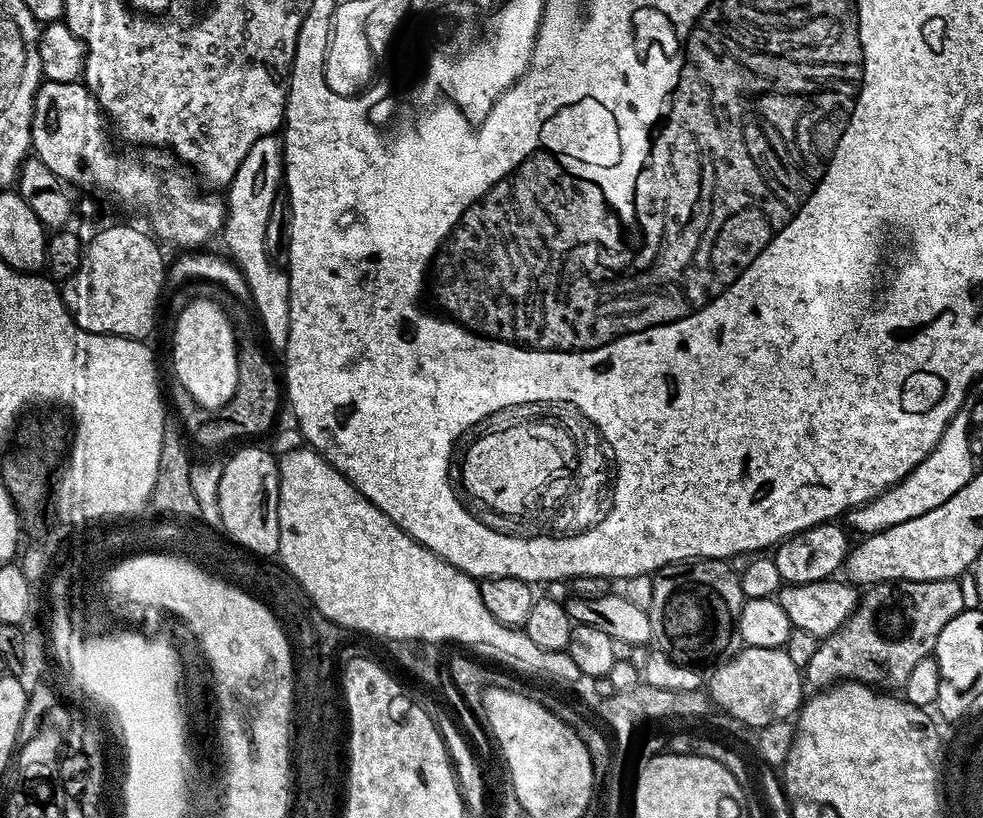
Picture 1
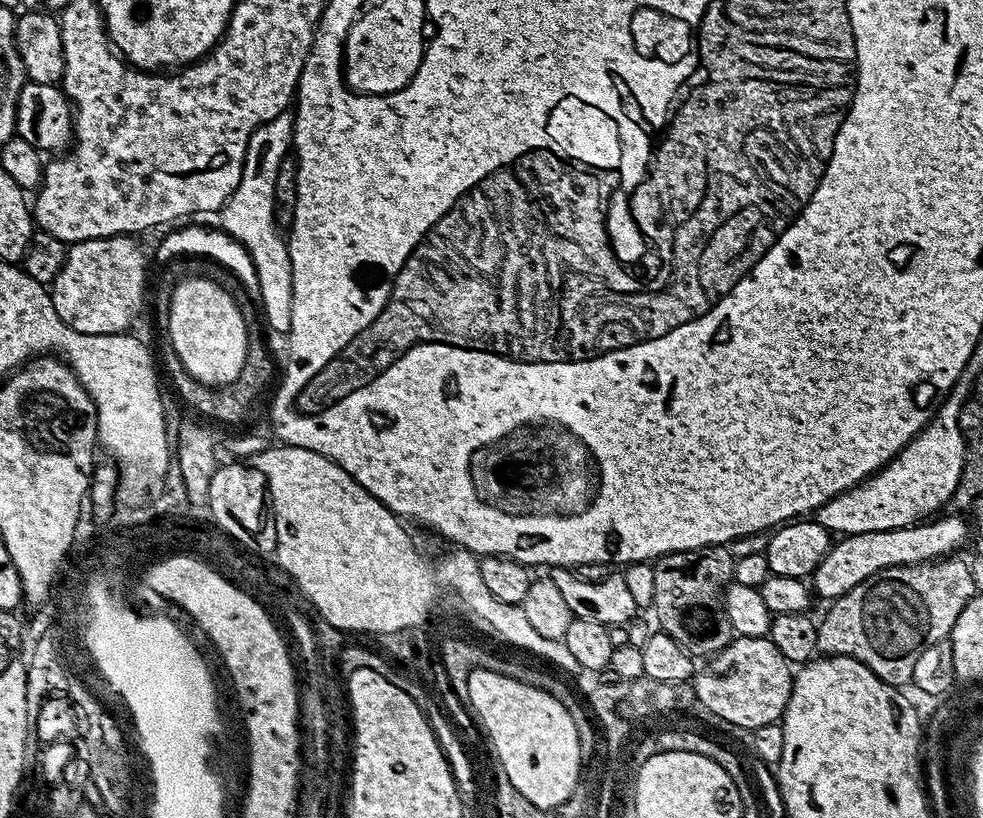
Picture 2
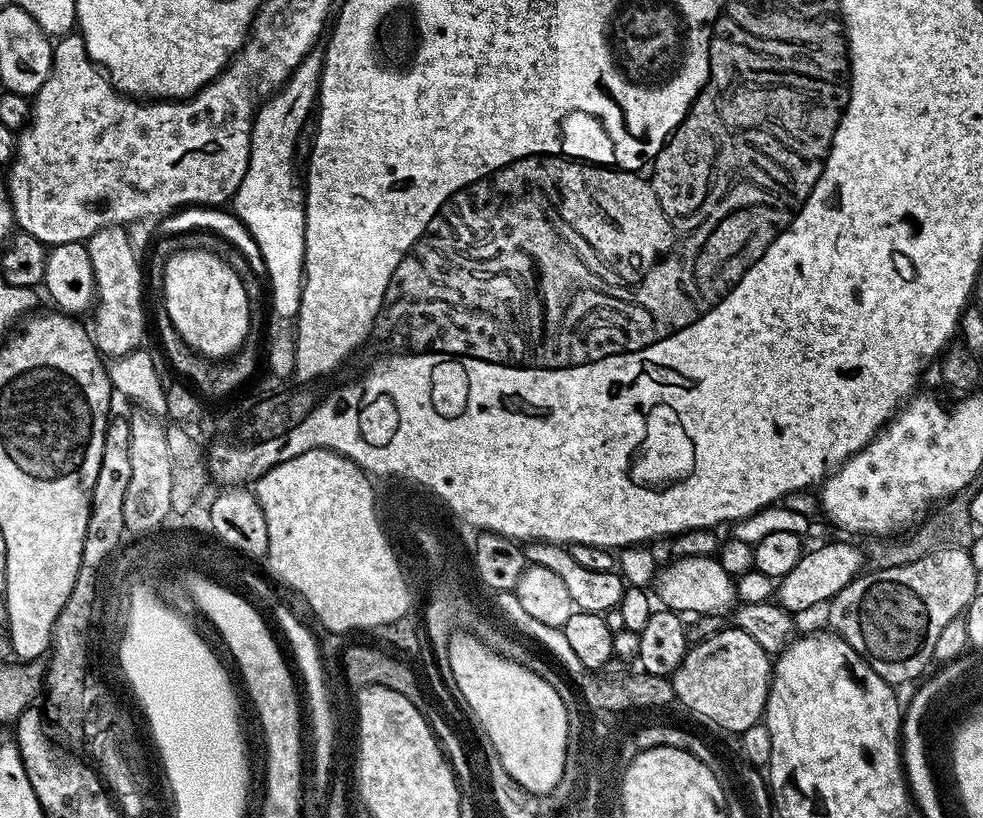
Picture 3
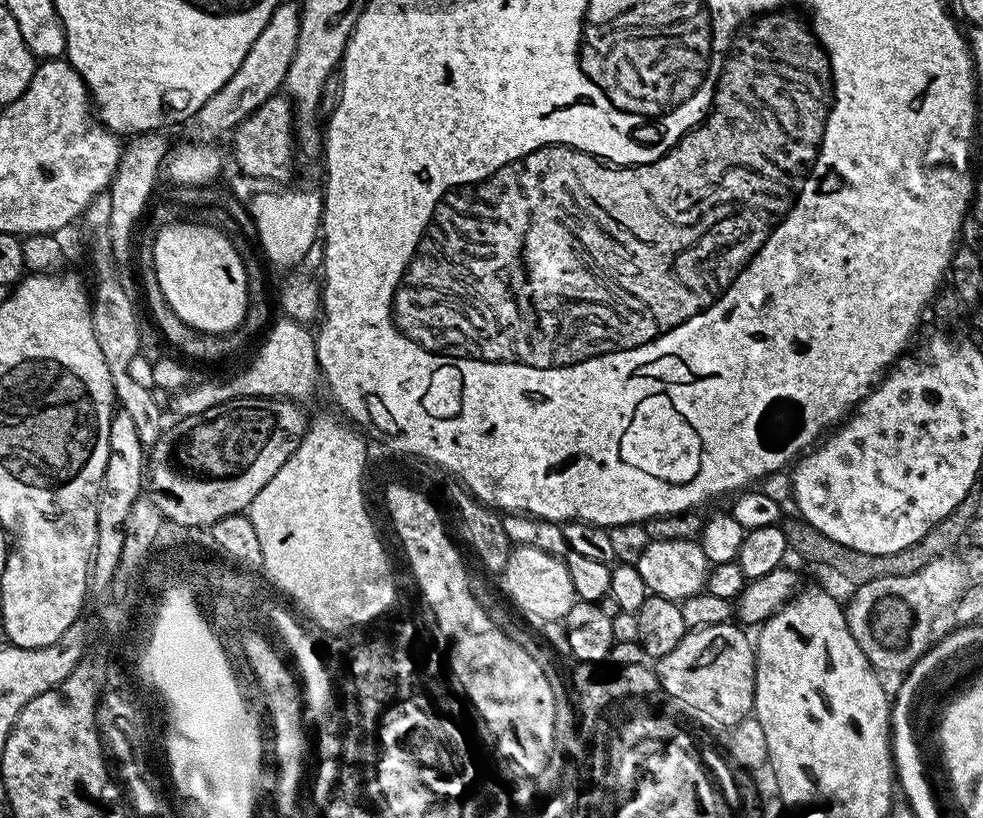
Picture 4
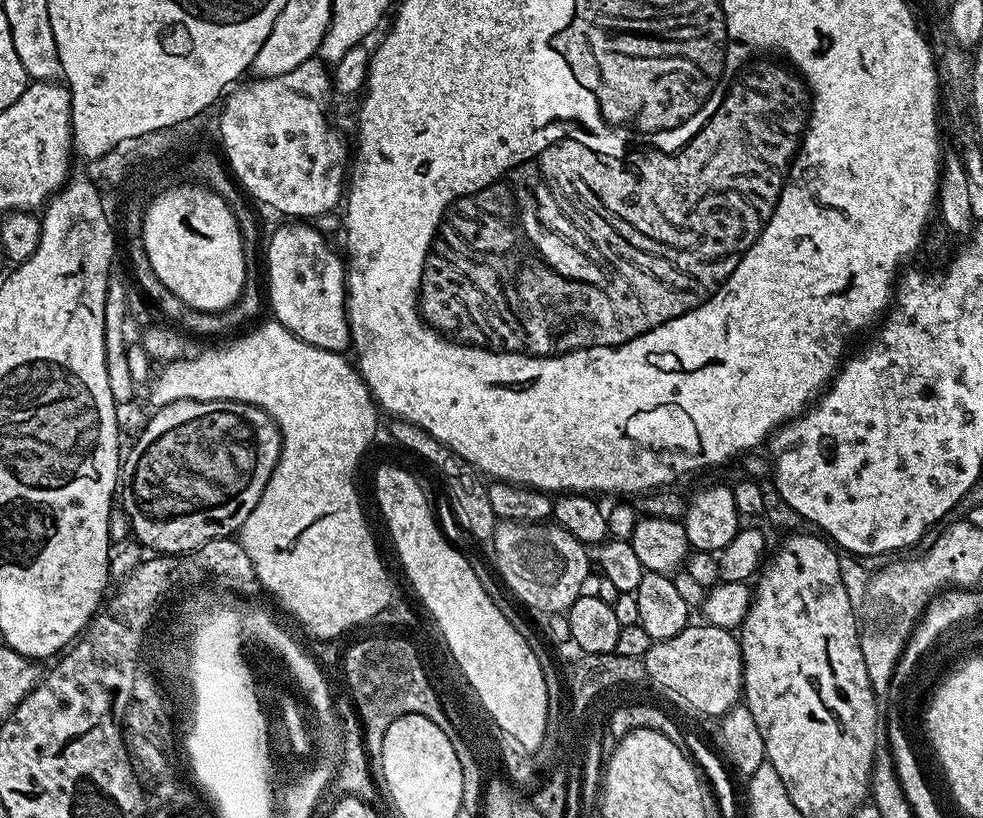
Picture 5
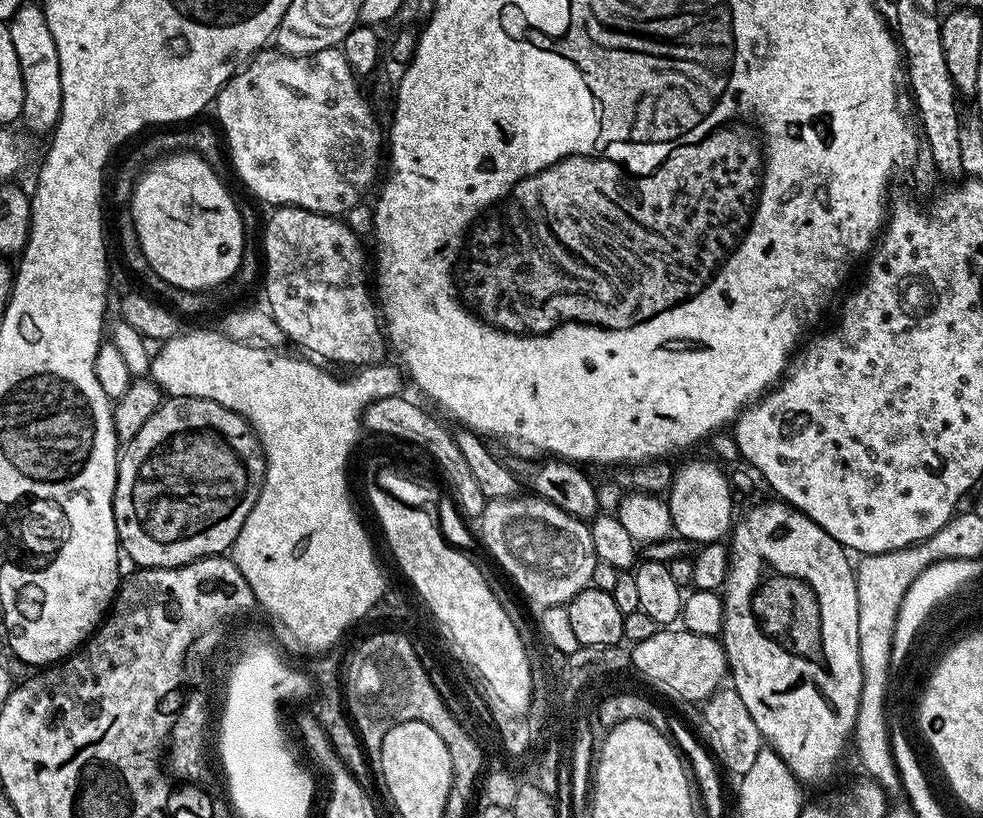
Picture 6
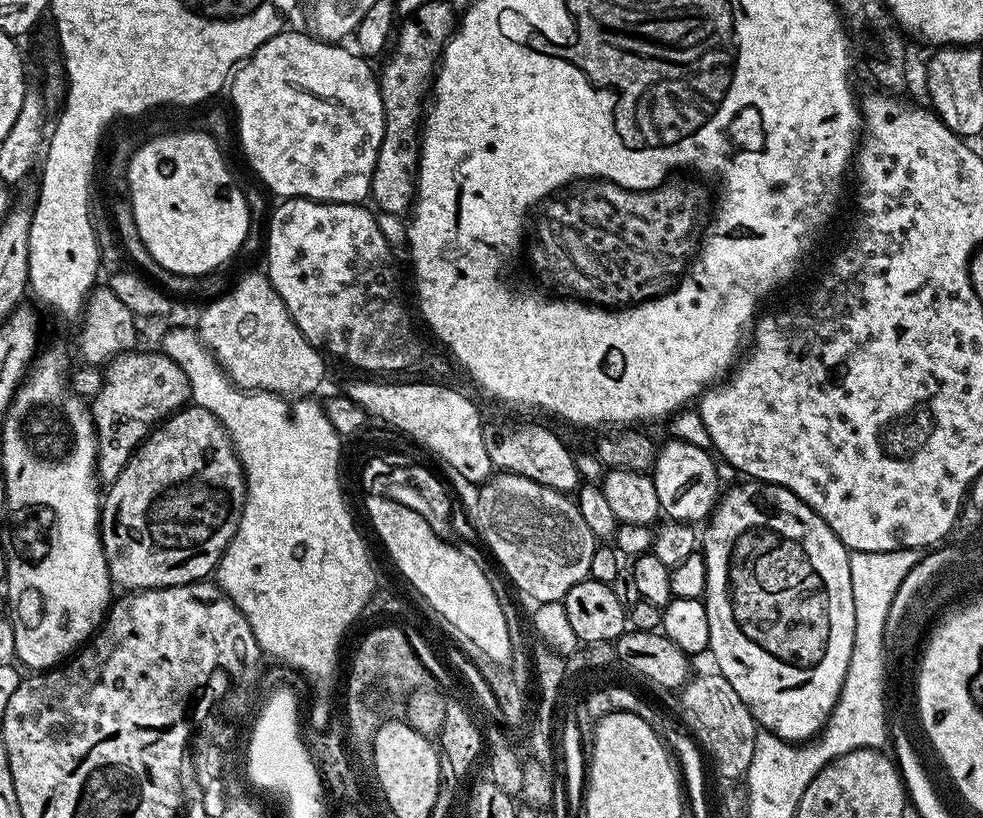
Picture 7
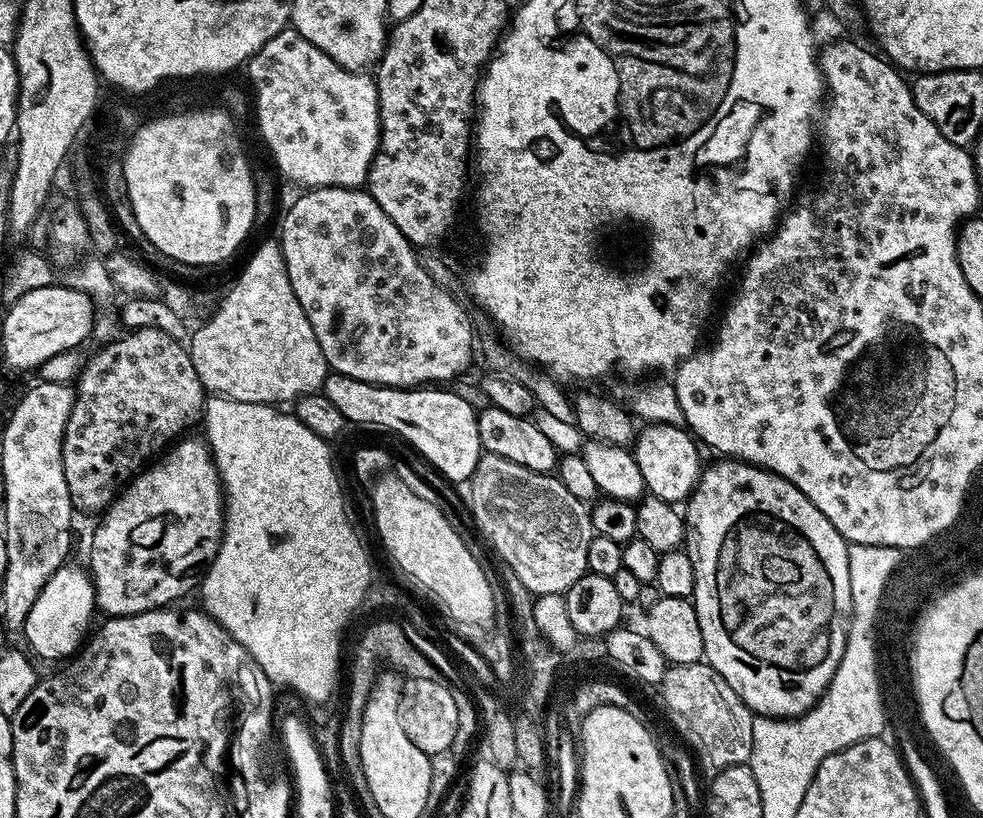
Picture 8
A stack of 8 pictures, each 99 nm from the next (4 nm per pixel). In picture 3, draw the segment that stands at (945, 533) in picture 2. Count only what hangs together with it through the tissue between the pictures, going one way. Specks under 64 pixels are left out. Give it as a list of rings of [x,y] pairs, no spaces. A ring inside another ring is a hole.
[[[826,542],[822,550],[810,550],[801,555],[798,566],[790,570],[790,574],[779,577],[778,587],[774,593],[775,599],[788,612],[799,614],[808,612],[811,608],[827,605],[839,592],[845,588],[855,576],[861,575],[866,564],[866,556],[852,544],[832,544]]]

